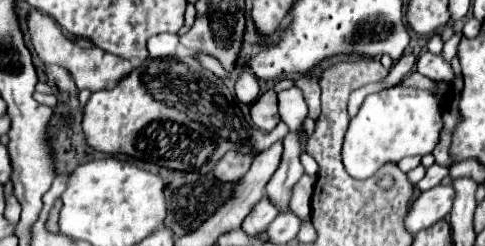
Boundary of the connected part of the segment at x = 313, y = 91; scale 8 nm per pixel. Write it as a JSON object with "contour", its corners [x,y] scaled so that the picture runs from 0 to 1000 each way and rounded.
{"contour":[[[633,301],[633,309],[612,309],[608,317],[608,350],[616,350],[625,366],[625,390],[629,390],[629,415],[637,431],[637,472],[649,488],[662,455],[662,431],[658,431],[658,398],[662,398],[662,350],[658,350],[658,317],[645,309],[645,301]]]}

